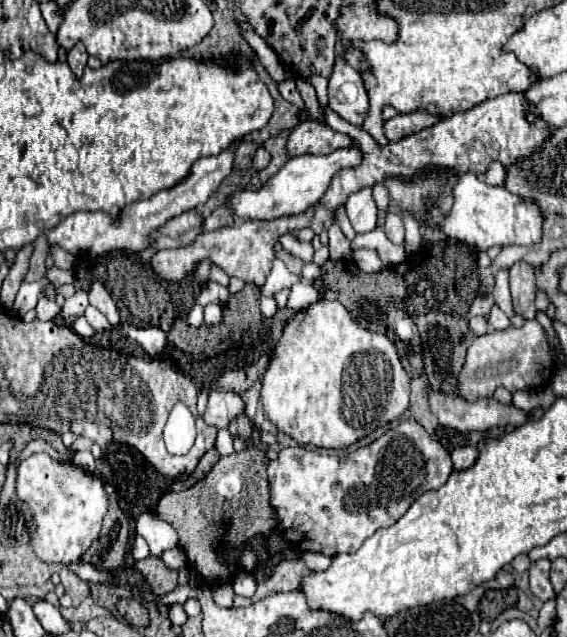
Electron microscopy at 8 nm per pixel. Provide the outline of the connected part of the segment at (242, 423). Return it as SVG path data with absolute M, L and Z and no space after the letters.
M240 414L240 416L230 424L228 430L230 430L232 436L240 436L240 438L244 438L244 440L248 440L248 438L252 436L252 428L250 428L250 424L248 424L246 414Z

